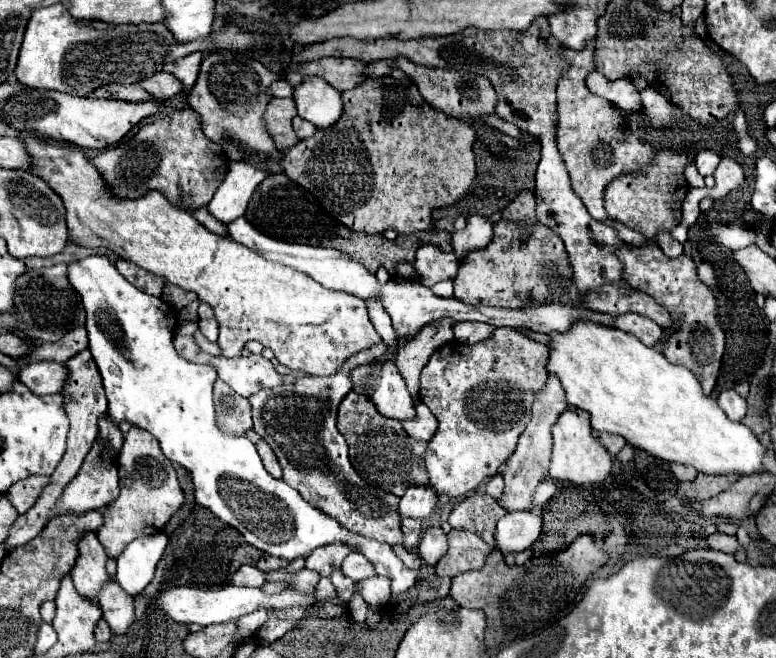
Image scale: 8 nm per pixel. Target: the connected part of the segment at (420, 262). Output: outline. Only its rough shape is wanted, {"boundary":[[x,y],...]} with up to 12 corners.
{"boundary":[[422,246],[416,278],[424,286],[454,278],[460,262],[452,252]]}

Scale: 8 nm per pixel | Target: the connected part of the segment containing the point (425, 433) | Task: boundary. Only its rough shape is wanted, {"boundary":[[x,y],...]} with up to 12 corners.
{"boundary":[[416,404],[416,418],[402,426],[414,440],[434,436],[436,416],[426,404]]}

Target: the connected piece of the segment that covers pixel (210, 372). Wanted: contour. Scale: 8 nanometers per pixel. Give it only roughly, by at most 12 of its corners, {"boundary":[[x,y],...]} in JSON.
{"boundary":[[104,256],[68,264],[116,424],[152,432],[196,502],[270,556],[390,544],[338,524],[218,428],[216,372]]}

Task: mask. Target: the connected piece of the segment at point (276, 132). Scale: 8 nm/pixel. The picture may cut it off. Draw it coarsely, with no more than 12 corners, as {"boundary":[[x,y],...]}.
{"boundary":[[272,98],[266,108],[266,126],[282,150],[298,144],[292,130],[296,104]]}

